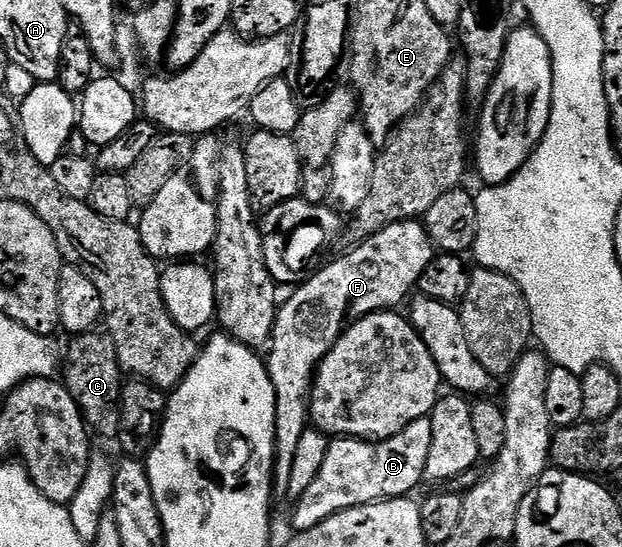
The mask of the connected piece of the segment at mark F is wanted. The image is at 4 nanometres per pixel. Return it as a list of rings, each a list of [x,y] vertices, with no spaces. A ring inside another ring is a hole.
[[[421,221],[397,222],[376,232],[376,236],[357,243],[343,258],[328,263],[323,270],[315,269],[293,291],[295,294],[279,305],[274,331],[268,343],[270,355],[264,358],[266,371],[276,392],[272,483],[275,499],[285,499],[288,495],[288,479],[292,476],[296,447],[300,436],[304,436],[308,429],[310,388],[314,385],[314,374],[324,356],[328,356],[349,323],[369,314],[398,308],[402,301],[405,303],[435,253]]]

